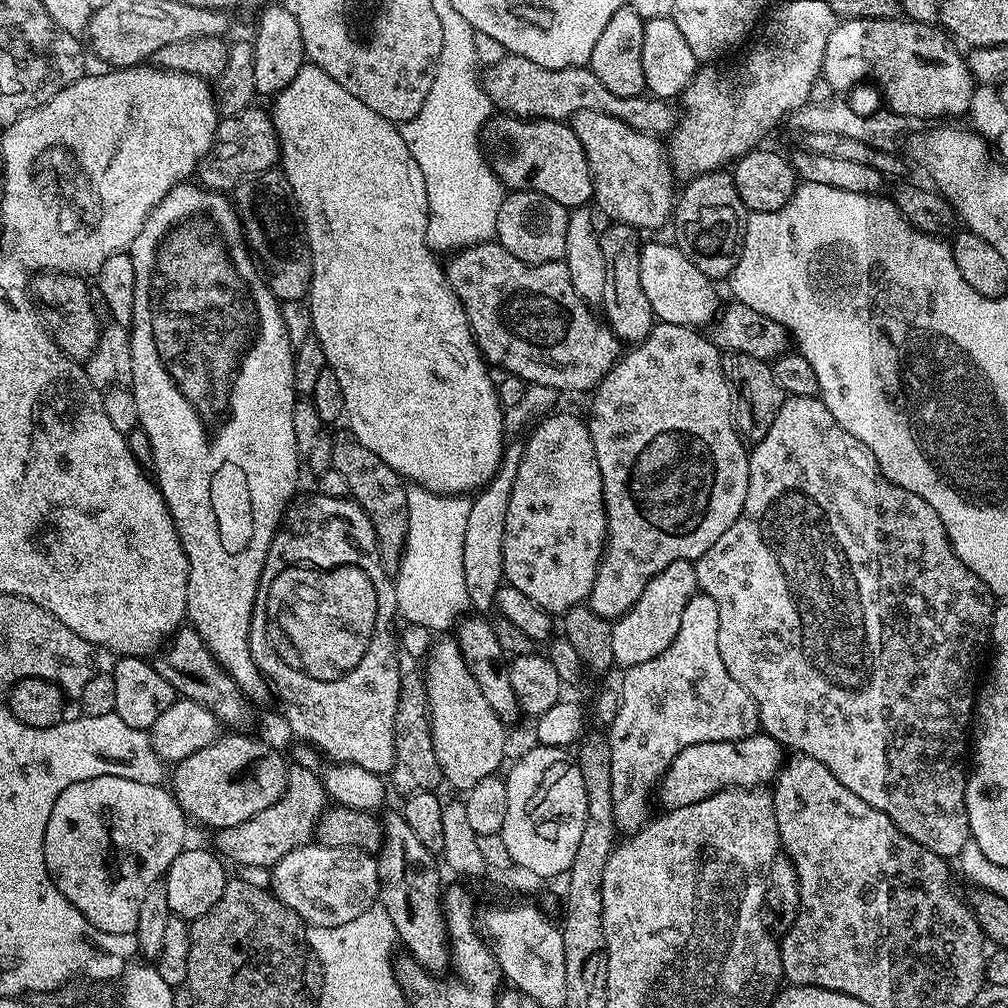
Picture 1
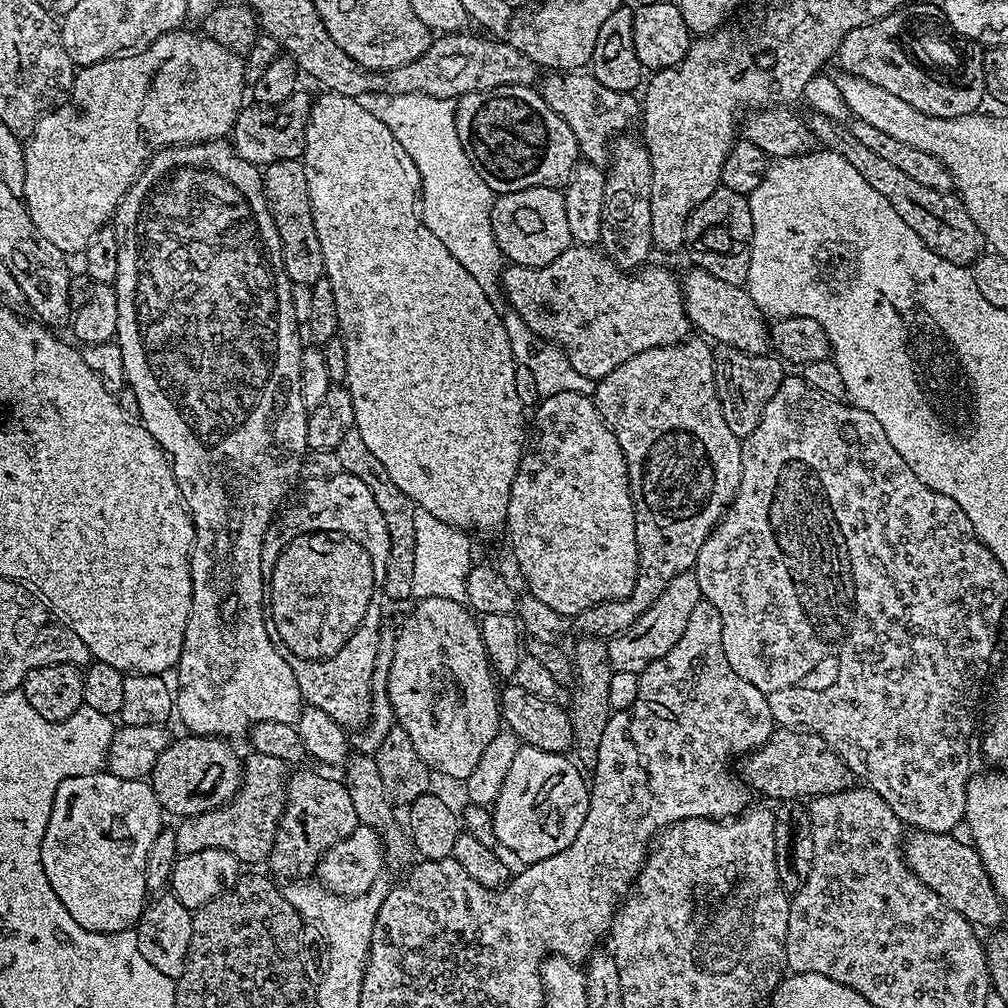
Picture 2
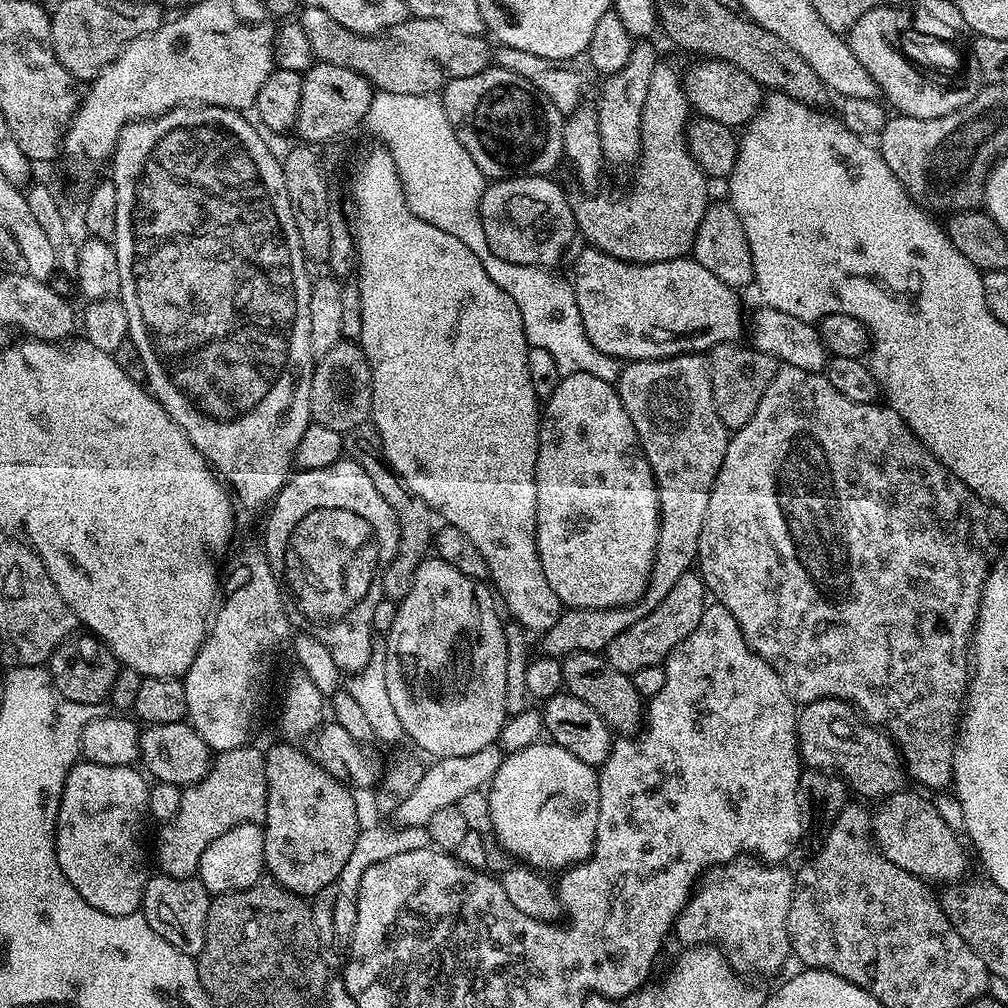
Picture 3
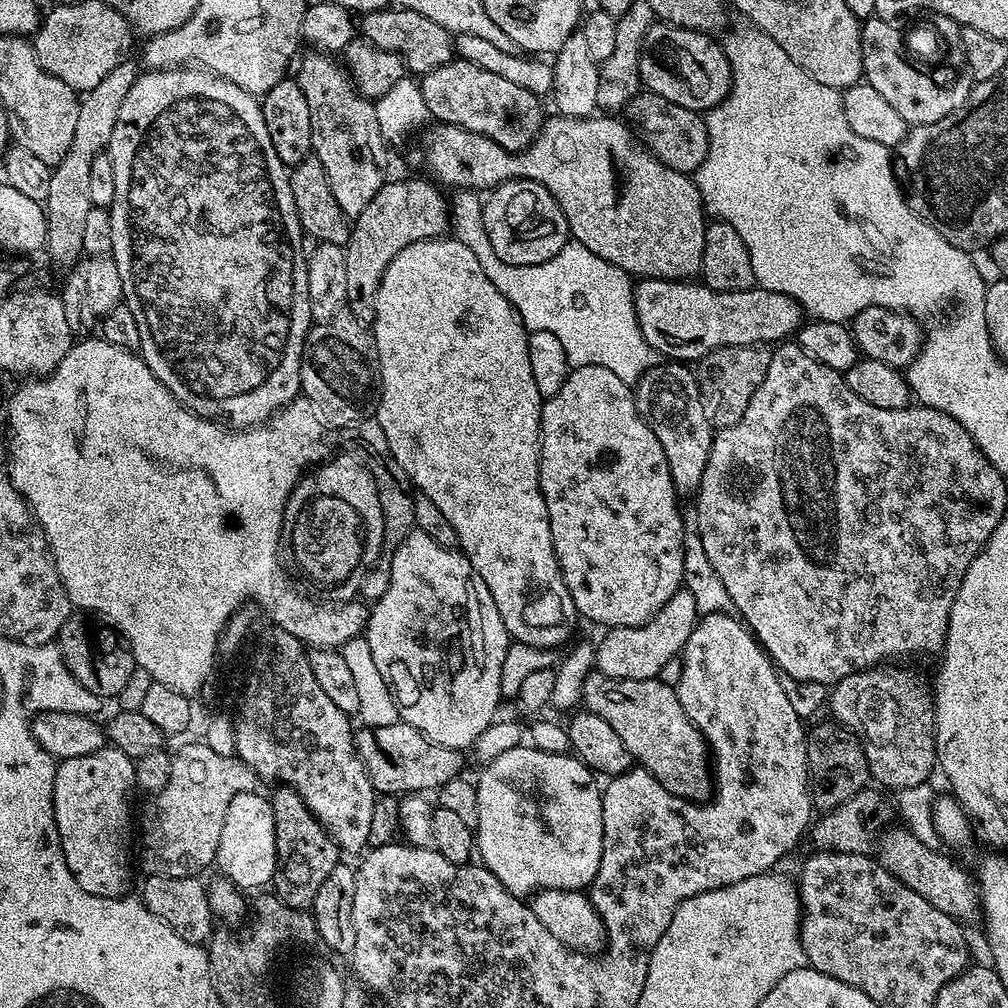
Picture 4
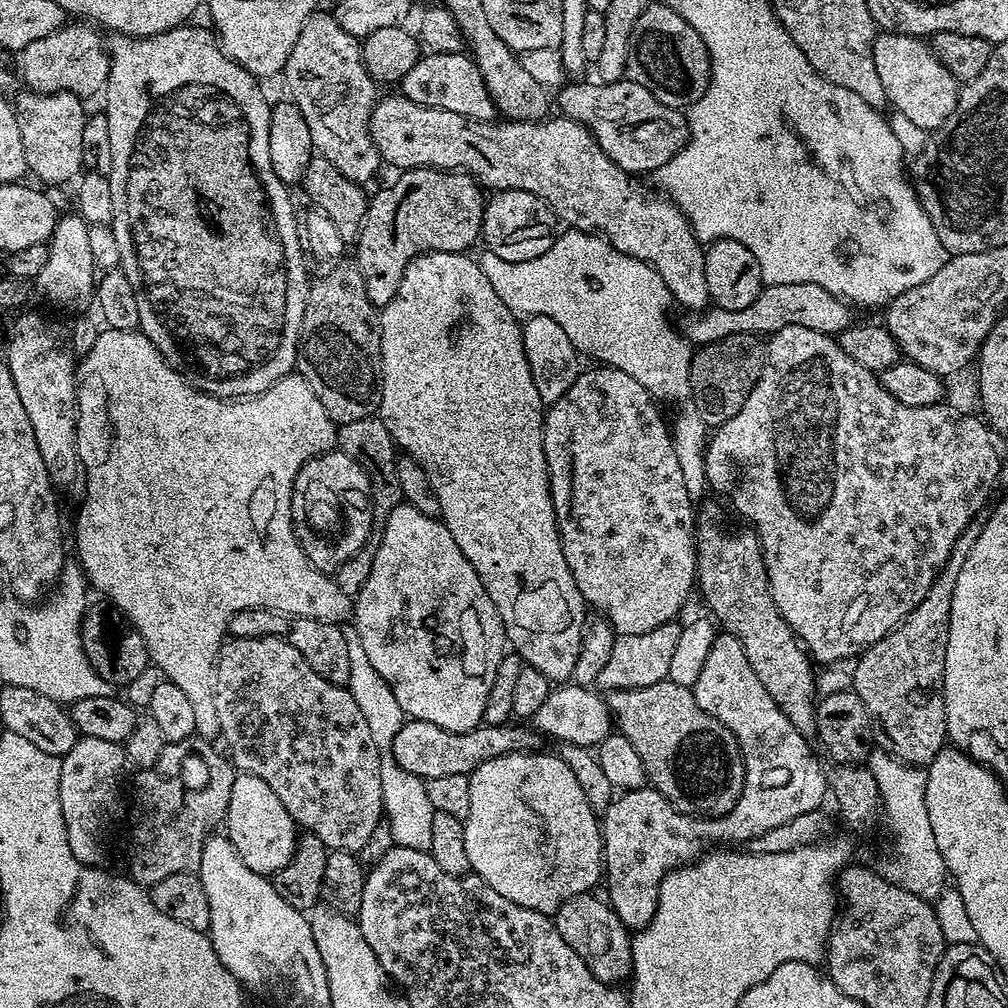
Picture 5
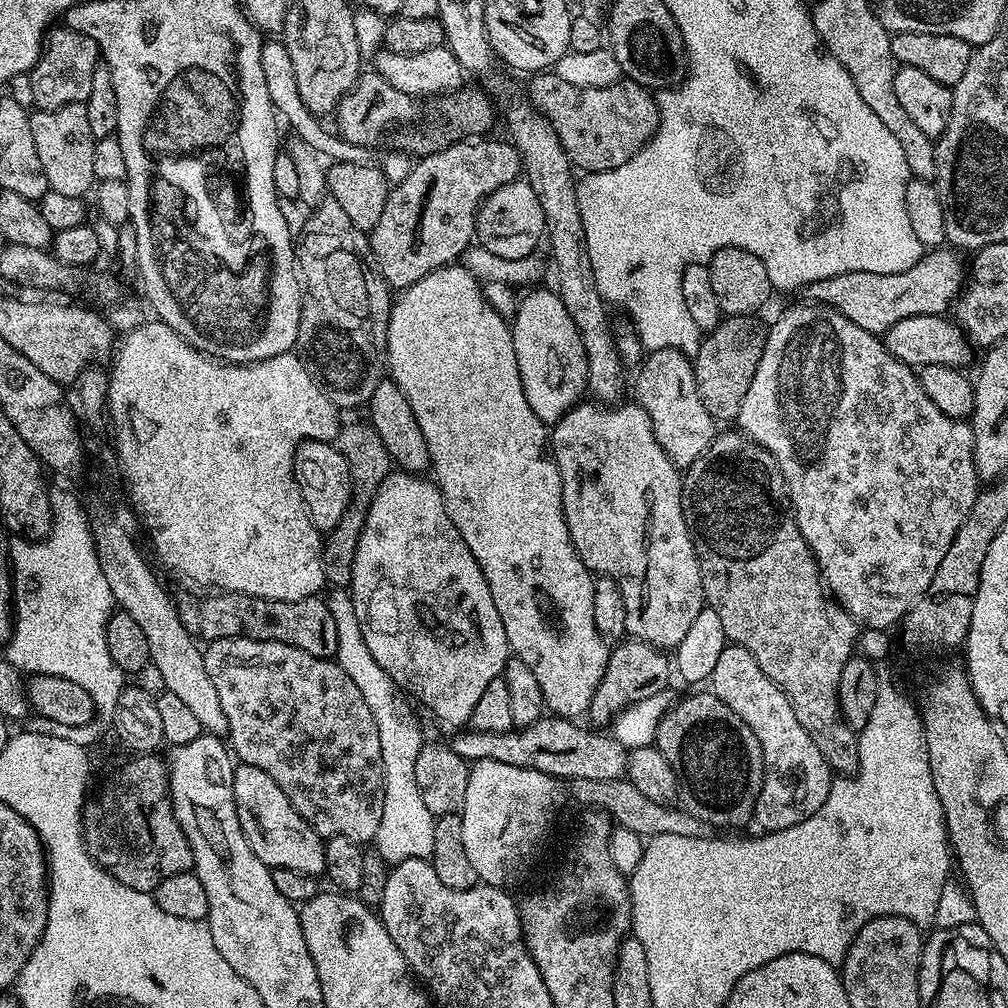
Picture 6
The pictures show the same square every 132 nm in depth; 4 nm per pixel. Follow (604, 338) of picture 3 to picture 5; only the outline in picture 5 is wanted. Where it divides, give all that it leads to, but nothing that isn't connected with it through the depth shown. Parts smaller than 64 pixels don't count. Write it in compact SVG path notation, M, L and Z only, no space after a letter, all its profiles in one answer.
M814 282L769 284L760 291L758 298L754 298L754 302L750 302L750 306L746 306L746 310L726 310L709 306L699 314L689 315L689 320L685 322L684 328L682 327L682 335L696 346L718 342L730 334L771 334L786 326L810 326L810 330L836 336L852 327L854 317L851 310L853 311L849 301L822 290L822 286L814 286Z

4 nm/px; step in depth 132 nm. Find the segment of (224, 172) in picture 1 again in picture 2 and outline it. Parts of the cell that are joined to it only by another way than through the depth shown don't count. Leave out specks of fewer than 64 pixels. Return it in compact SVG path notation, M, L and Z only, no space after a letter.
M303 90L293 92L286 102L272 106L245 106L240 109L230 133L232 149L248 164L267 166L283 160L300 160L304 155L304 131L312 115L313 97Z

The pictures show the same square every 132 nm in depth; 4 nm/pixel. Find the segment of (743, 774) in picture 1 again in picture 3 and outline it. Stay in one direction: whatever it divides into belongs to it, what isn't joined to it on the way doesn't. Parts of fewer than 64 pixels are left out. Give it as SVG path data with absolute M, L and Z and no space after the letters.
M815 700L799 709L796 721L796 739L801 761L809 769L819 769L820 752L832 756L835 771L846 781L853 793L869 796L872 802L879 802L885 796L893 796L905 787L906 768L902 763L900 749L887 732L867 723L861 723L856 736L840 736L840 720L854 716L852 705L844 700Z

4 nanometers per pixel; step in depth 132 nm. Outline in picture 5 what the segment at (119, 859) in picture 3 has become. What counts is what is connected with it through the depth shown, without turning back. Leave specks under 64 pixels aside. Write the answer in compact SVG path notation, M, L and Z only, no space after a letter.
M80 736L60 761L58 798L66 822L66 838L78 862L89 866L103 865L108 852L108 835L120 816L120 795L125 795L124 768L129 767L123 747L103 738Z

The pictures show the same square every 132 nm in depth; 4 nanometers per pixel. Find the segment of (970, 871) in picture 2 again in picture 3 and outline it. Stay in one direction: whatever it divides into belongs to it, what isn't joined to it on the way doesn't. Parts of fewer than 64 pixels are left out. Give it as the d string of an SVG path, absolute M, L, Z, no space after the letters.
M901 790L893 796L885 796L875 805L872 817L874 843L880 853L894 866L914 874L920 880L933 882L941 880L947 886L959 882L969 875L968 856L960 845L958 837L952 833L944 816L919 791Z

